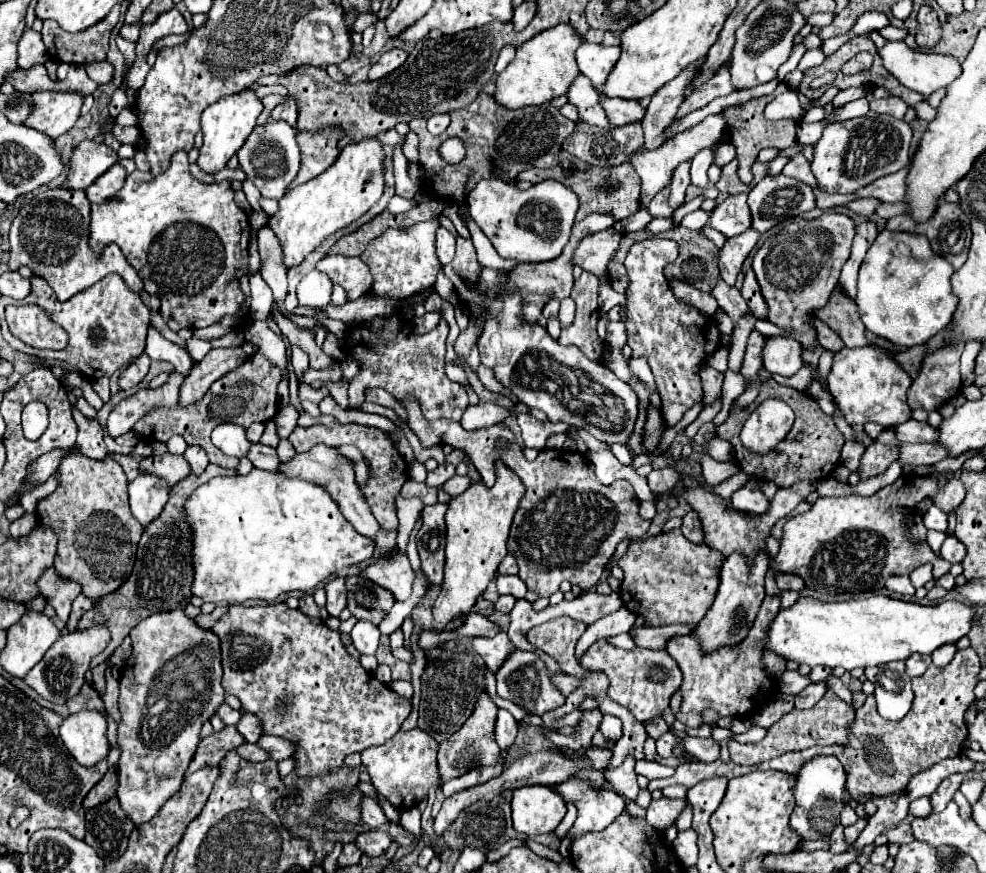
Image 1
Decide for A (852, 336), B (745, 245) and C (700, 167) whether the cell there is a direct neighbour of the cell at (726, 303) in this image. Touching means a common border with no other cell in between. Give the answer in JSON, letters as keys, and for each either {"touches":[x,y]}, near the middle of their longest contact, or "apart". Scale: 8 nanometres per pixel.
{"A":"apart","B":{"touches":[726,283]},"C":"apart"}

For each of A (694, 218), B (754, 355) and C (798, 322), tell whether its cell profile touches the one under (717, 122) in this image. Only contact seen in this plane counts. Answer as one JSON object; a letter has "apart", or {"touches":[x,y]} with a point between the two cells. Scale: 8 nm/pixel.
{"A":"apart","B":"apart","C":"apart"}

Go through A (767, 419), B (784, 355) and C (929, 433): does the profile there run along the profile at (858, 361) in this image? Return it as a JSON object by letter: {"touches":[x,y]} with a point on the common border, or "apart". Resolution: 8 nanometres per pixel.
{"A":"apart","B":"apart","C":{"touches":[901,423]}}

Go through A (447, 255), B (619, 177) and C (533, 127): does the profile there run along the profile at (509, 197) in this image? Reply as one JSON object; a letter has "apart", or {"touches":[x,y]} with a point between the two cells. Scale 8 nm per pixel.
{"A":"apart","B":{"touches":[565,187]},"C":{"touches":[486,178]}}

